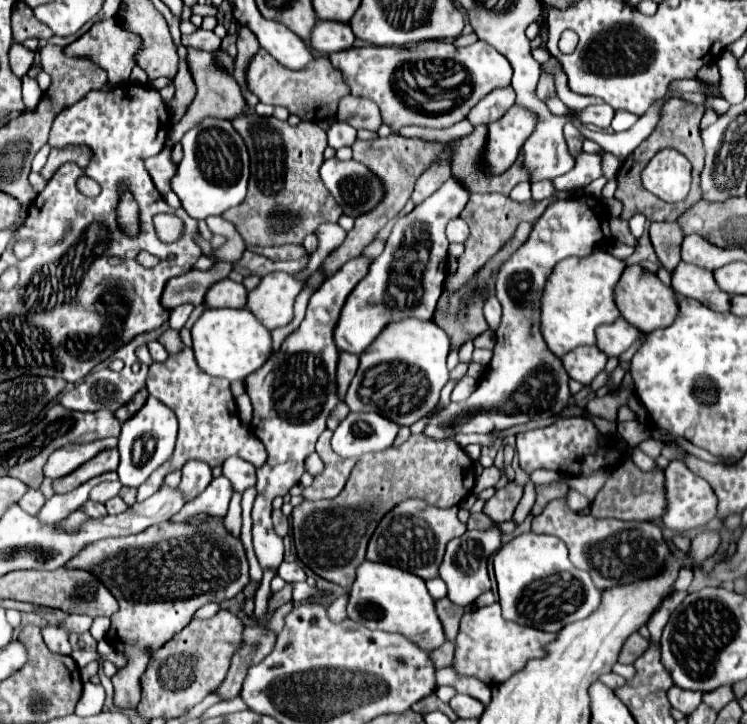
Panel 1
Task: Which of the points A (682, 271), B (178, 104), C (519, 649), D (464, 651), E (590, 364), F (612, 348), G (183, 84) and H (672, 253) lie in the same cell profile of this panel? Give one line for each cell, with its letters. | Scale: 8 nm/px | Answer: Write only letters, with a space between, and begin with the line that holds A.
A
B G
C D
E
F
H

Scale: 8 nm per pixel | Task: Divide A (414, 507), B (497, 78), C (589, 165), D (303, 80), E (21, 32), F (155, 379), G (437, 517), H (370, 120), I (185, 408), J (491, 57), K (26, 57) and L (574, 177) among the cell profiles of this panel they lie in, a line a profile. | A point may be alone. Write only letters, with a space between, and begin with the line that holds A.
A G
B J
C L
D
E
F I
H
K

